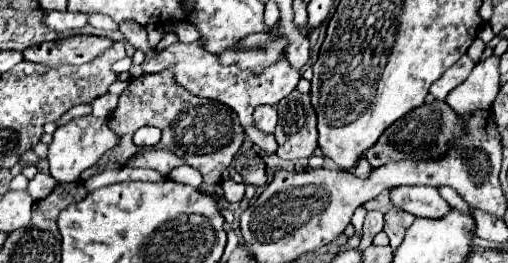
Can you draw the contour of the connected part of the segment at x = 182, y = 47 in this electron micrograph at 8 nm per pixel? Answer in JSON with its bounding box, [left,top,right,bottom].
[119,22,301,154]

